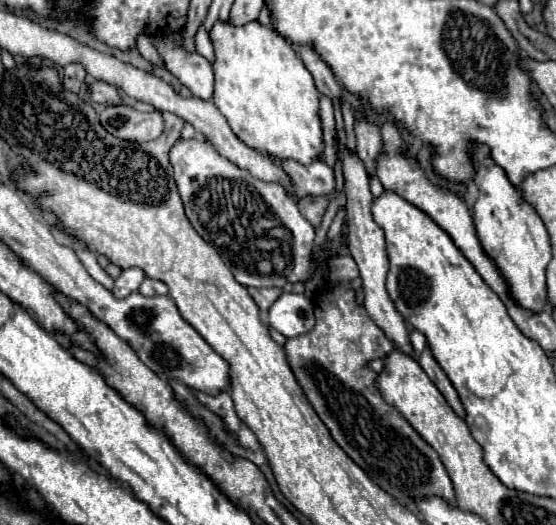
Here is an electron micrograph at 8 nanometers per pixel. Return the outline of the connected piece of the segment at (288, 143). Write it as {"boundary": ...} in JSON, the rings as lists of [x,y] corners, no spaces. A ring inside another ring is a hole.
{"boundary":[[[257,21],[233,27],[229,23],[215,23],[211,29],[211,41],[215,47],[215,93],[213,103],[227,119],[231,131],[251,149],[267,153],[271,159],[295,159],[303,165],[323,155],[323,131],[319,119],[319,97],[311,73],[297,57],[295,49],[273,31]]]}

